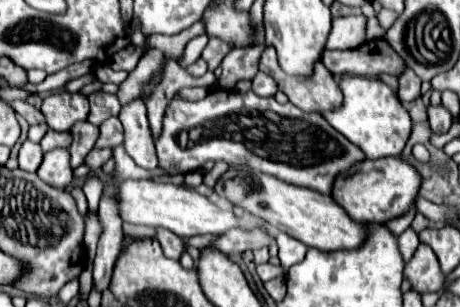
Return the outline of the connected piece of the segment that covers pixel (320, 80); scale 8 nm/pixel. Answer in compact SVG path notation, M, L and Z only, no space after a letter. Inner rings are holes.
M266 46L260 56L258 70L272 76L290 102L306 112L336 110L342 104L342 92L338 90L336 80L322 64L322 60L314 64L310 76L288 76L278 64L274 46Z

